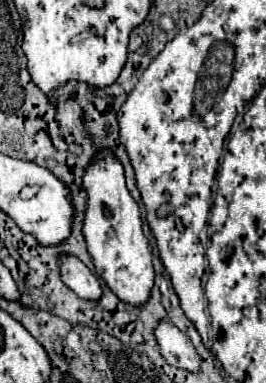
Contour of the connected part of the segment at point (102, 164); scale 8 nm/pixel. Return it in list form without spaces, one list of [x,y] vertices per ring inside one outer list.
[[[95,150],[91,162],[85,166],[81,190],[87,194],[83,236],[95,264],[95,272],[123,302],[133,306],[145,304],[153,288],[151,250],[141,228],[141,210],[125,186],[123,164],[117,160],[113,150]]]

